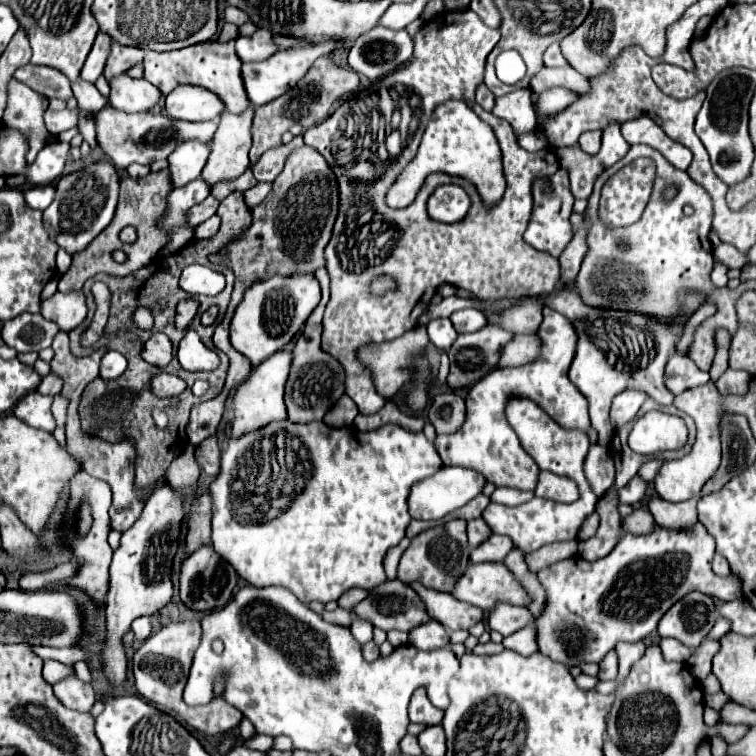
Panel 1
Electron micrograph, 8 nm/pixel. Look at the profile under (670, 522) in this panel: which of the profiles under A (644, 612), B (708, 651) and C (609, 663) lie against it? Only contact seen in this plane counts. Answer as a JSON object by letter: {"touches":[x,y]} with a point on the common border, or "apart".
{"A":{"touches":[676,530]},"B":"apart","C":"apart"}

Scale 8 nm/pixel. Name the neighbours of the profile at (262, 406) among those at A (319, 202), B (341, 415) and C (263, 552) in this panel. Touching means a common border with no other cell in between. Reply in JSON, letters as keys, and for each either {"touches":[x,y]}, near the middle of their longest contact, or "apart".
{"A":{"touches":[245,379]},"B":"apart","C":{"touches":[258,427]}}

